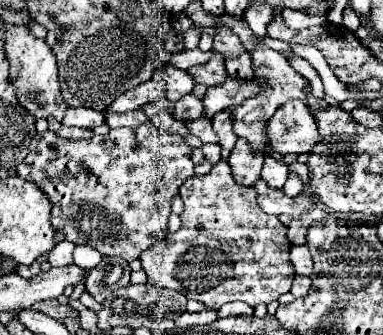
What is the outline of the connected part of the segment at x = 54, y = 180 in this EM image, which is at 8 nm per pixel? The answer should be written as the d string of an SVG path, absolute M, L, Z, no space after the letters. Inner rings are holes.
M145 121L137 127L111 129L107 135L93 135L87 141L67 141L53 131L45 131L33 137L25 161L17 165L17 175L33 181L45 191L53 205L51 225L57 231L63 231L67 241L89 245L101 255L117 255L131 263L139 259L139 253L167 235L173 197L179 193L181 183L193 175L193 161L189 155L191 147L181 135L163 133L153 125L153 121Z

